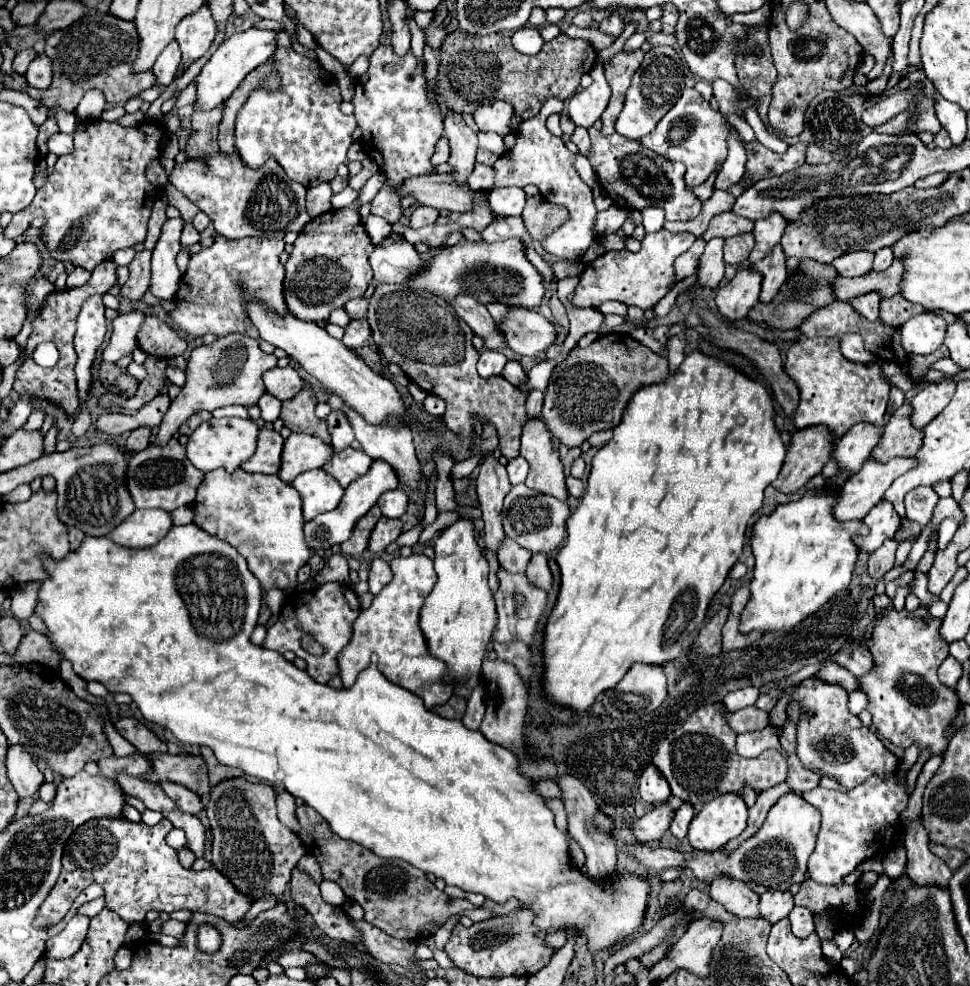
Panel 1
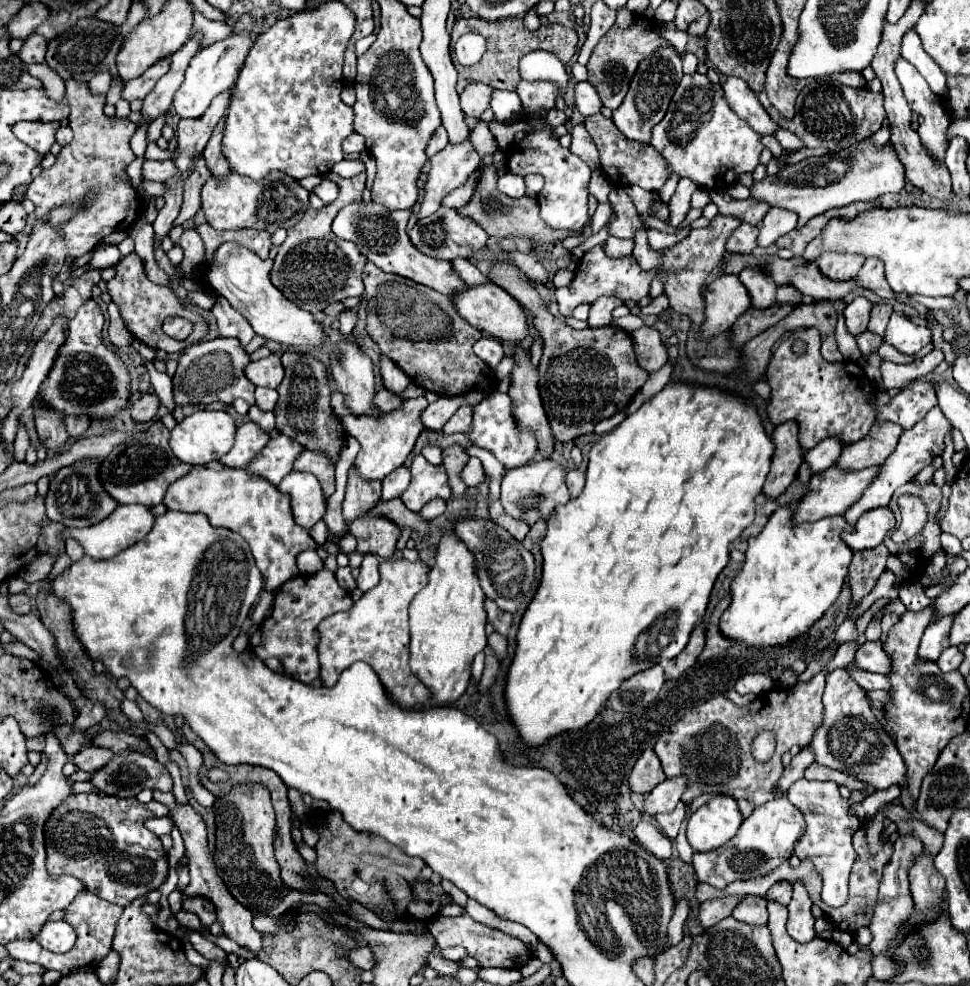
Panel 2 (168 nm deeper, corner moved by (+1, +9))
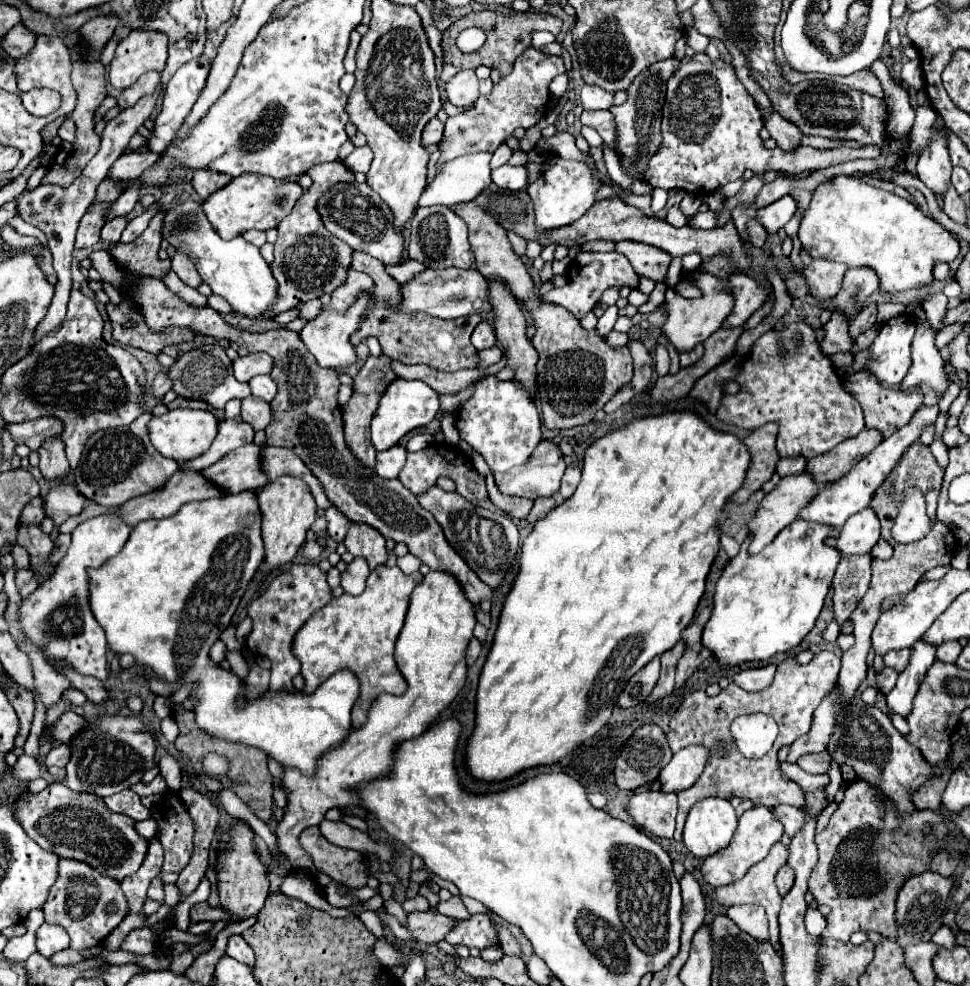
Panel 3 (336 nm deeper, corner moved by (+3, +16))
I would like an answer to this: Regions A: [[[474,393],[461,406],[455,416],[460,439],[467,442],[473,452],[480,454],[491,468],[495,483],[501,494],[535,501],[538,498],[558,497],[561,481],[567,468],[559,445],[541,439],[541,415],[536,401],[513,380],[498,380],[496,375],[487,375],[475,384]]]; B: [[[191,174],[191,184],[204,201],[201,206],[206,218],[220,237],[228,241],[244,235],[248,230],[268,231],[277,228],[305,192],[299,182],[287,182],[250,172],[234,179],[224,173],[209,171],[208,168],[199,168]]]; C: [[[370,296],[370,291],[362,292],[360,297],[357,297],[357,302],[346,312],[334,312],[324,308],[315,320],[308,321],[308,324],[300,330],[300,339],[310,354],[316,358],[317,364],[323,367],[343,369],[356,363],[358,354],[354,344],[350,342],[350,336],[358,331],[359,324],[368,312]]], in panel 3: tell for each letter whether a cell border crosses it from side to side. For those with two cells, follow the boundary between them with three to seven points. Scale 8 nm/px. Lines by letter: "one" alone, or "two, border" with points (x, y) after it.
A: two, border (541, 439), (523, 462), (505, 471), (495, 471), (493, 473)
B: two, border (232, 179), (216, 189), (204, 201)
C: one

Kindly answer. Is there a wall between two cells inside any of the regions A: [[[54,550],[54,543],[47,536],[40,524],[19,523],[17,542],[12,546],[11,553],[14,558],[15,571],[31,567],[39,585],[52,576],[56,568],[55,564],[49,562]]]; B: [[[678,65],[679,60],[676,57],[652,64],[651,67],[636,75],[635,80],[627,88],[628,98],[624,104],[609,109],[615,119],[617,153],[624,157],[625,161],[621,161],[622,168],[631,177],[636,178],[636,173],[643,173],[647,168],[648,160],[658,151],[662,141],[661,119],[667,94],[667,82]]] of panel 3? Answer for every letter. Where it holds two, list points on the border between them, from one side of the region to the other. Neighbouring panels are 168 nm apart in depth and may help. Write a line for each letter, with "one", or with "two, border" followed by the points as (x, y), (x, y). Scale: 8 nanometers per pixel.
A: two, border (16, 542), (25, 548), (29, 556), (30, 566)
B: one

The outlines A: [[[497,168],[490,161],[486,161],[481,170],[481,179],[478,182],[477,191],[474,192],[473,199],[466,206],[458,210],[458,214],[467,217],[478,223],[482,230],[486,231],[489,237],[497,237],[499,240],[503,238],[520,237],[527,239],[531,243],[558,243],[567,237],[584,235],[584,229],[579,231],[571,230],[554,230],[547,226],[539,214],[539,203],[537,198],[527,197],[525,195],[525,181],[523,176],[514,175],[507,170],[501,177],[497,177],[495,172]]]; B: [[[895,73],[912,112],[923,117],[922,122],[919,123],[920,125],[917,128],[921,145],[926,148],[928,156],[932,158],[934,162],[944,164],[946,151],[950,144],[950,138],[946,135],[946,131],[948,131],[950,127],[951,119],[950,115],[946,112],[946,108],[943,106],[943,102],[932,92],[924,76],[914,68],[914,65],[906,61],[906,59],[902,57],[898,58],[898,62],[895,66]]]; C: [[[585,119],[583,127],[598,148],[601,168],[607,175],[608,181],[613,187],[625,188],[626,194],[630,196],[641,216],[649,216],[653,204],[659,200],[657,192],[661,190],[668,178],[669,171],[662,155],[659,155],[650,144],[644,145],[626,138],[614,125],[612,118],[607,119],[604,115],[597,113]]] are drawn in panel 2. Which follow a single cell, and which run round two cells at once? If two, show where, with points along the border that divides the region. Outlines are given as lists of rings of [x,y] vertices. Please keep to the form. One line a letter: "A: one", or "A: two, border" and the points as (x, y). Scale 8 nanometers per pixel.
A: two, border (497, 177), (496, 187), (500, 192), (516, 198), (524, 195)
B: one
C: two, border (624, 187), (628, 184), (637, 184), (647, 190), (656, 192)

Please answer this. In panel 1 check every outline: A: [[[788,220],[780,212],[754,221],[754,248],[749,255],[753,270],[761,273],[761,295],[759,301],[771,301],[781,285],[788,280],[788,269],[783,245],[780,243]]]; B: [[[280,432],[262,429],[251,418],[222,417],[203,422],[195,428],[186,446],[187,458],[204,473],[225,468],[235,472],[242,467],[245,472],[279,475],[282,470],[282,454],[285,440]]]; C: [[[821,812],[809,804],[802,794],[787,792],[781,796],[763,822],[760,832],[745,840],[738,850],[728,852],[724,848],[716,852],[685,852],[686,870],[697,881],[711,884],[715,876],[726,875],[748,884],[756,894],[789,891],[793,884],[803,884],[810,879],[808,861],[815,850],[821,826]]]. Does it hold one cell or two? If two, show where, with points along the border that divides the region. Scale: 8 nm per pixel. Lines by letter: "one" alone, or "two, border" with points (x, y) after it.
A: two, border (779, 243), (767, 255), (752, 264)
B: two, border (260, 430), (257, 435), (254, 453), (242, 466)
C: one

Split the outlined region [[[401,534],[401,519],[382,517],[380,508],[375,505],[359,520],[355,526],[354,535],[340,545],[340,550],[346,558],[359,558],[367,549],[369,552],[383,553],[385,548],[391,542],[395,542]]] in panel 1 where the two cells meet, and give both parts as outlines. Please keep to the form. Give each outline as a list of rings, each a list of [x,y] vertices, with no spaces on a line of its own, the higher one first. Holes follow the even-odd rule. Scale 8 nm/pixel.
[[[378,505],[371,508],[366,516],[363,516],[357,526],[355,526],[354,535],[346,543],[341,544],[341,553],[346,558],[356,557],[359,558],[368,549],[368,543],[371,537],[371,532],[377,525],[379,519],[382,517]]]
[[[381,517],[371,532],[368,543],[369,552],[383,553],[385,548],[395,542],[402,534],[401,519],[390,519]]]

